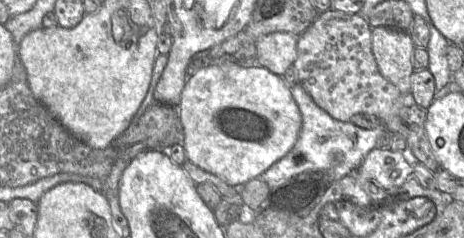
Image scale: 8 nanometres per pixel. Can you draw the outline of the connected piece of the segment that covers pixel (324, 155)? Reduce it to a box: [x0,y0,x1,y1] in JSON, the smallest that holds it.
[260,83,385,189]

